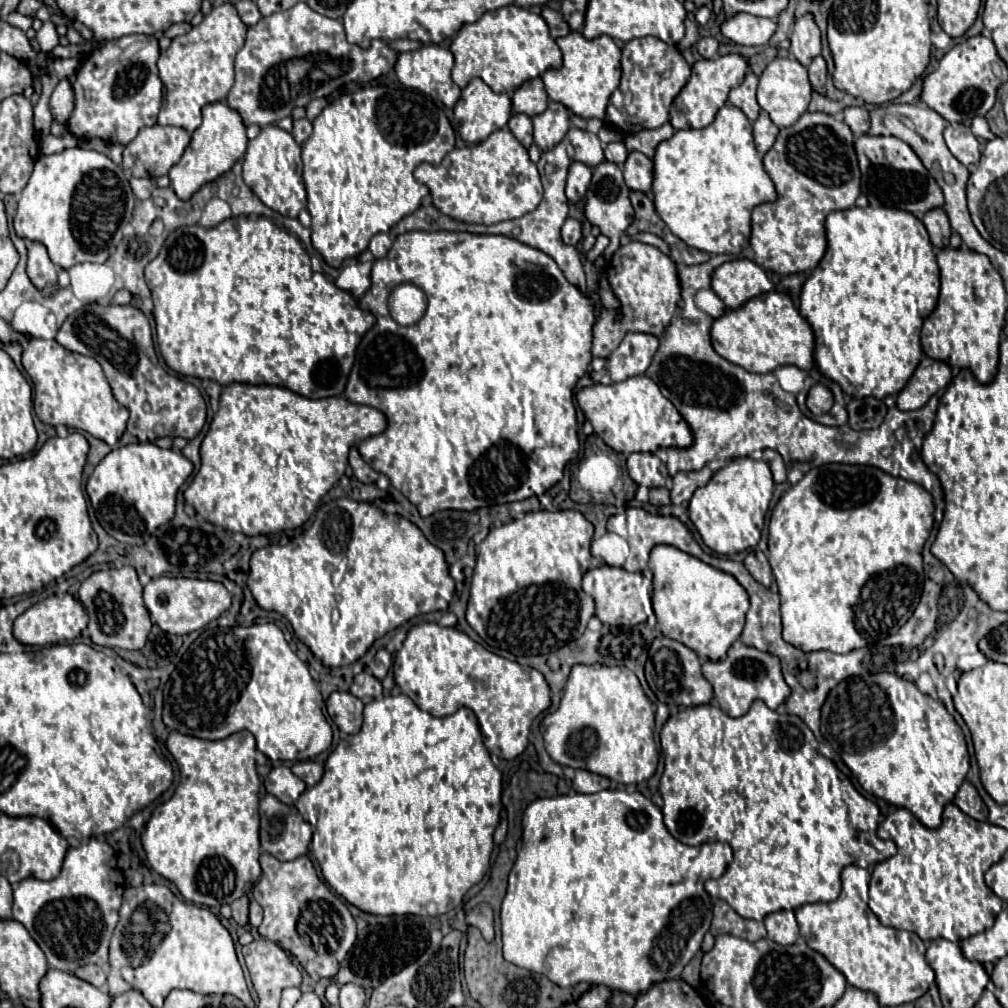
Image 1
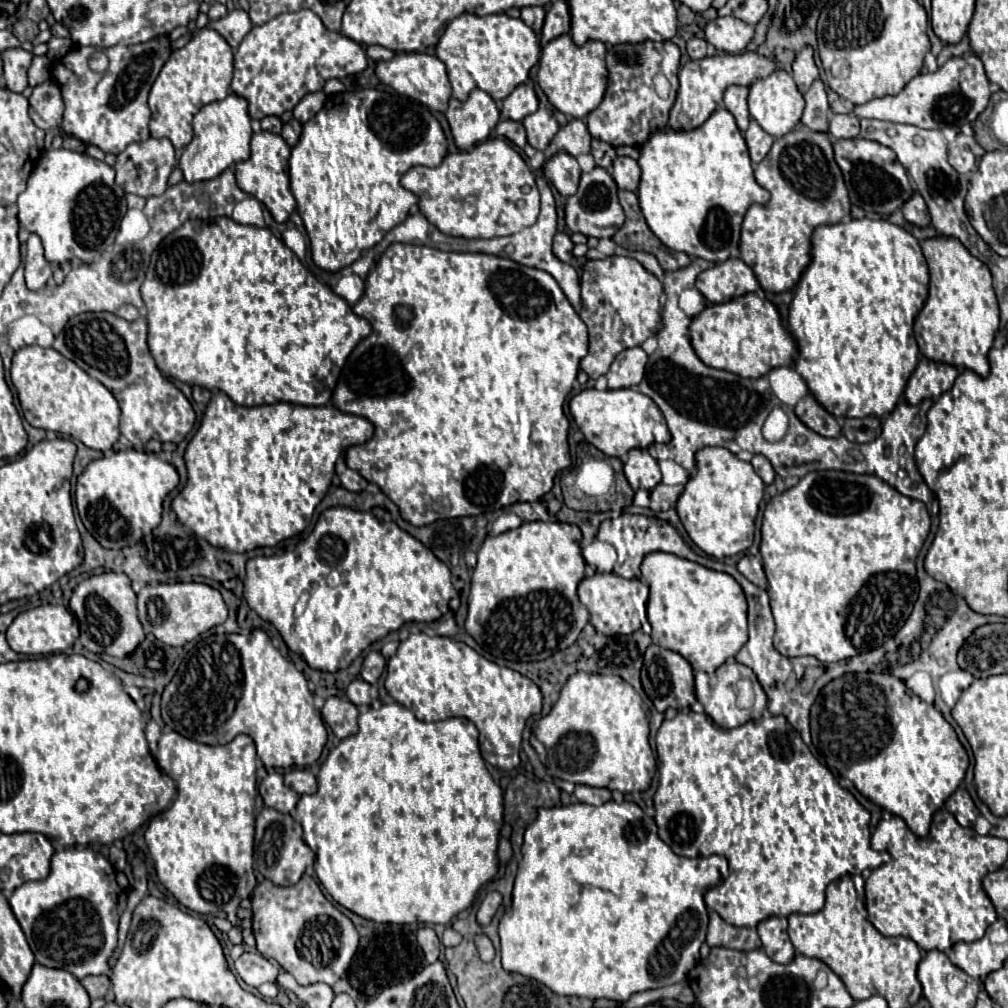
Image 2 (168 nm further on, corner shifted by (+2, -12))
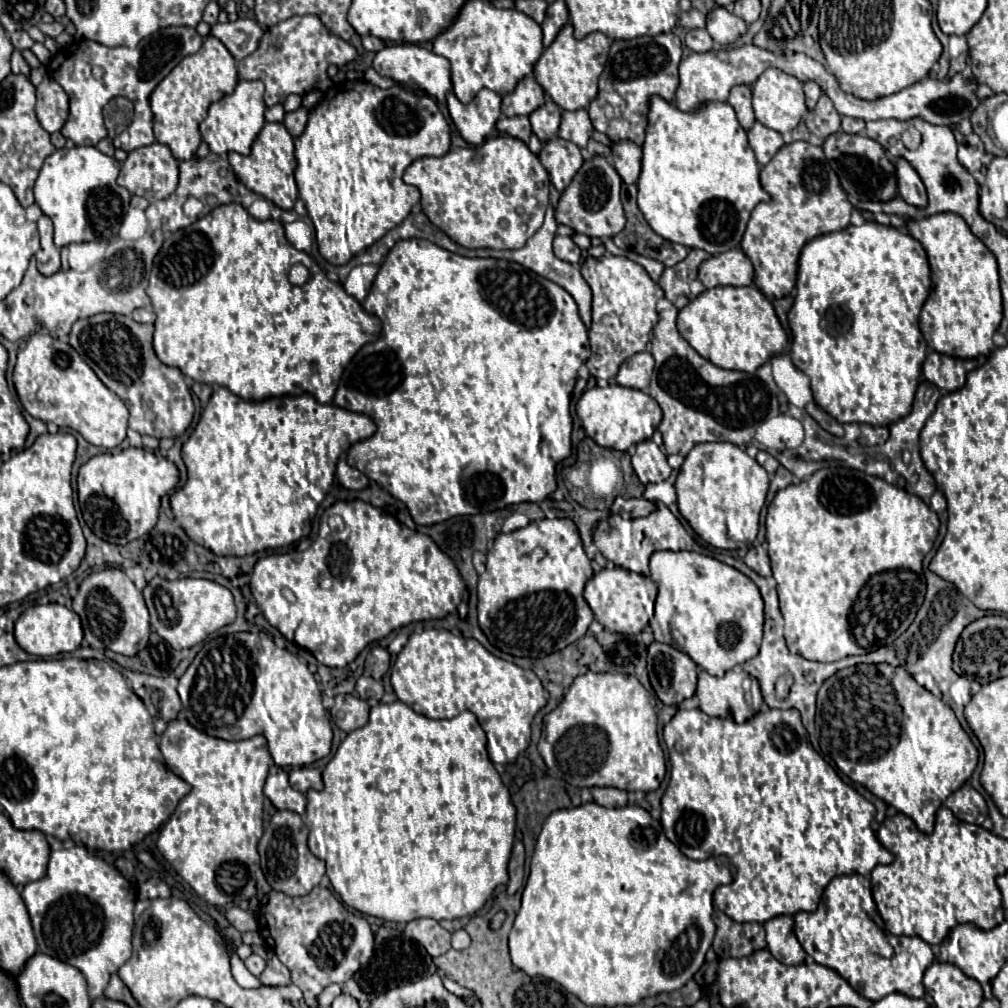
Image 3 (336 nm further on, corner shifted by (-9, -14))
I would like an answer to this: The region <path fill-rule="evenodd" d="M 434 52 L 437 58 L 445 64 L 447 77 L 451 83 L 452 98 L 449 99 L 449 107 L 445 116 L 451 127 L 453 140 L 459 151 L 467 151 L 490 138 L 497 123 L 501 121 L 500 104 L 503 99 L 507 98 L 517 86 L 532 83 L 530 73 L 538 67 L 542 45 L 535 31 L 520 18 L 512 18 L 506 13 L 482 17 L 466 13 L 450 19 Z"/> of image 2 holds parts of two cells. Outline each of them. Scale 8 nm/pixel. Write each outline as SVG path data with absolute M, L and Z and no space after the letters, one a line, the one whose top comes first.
M506 13L491 14L488 16L475 16L462 14L450 19L446 30L441 35L434 50L437 58L446 66L447 77L451 83L452 97L465 102L474 88L487 92L496 103L501 104L503 99L521 84L532 83L530 73L538 67L541 57L542 45L537 34L520 18L512 18Z
M474 88L463 103L455 97L449 99L445 113L459 151L473 149L474 145L488 140L501 121L500 115L500 104L479 88Z

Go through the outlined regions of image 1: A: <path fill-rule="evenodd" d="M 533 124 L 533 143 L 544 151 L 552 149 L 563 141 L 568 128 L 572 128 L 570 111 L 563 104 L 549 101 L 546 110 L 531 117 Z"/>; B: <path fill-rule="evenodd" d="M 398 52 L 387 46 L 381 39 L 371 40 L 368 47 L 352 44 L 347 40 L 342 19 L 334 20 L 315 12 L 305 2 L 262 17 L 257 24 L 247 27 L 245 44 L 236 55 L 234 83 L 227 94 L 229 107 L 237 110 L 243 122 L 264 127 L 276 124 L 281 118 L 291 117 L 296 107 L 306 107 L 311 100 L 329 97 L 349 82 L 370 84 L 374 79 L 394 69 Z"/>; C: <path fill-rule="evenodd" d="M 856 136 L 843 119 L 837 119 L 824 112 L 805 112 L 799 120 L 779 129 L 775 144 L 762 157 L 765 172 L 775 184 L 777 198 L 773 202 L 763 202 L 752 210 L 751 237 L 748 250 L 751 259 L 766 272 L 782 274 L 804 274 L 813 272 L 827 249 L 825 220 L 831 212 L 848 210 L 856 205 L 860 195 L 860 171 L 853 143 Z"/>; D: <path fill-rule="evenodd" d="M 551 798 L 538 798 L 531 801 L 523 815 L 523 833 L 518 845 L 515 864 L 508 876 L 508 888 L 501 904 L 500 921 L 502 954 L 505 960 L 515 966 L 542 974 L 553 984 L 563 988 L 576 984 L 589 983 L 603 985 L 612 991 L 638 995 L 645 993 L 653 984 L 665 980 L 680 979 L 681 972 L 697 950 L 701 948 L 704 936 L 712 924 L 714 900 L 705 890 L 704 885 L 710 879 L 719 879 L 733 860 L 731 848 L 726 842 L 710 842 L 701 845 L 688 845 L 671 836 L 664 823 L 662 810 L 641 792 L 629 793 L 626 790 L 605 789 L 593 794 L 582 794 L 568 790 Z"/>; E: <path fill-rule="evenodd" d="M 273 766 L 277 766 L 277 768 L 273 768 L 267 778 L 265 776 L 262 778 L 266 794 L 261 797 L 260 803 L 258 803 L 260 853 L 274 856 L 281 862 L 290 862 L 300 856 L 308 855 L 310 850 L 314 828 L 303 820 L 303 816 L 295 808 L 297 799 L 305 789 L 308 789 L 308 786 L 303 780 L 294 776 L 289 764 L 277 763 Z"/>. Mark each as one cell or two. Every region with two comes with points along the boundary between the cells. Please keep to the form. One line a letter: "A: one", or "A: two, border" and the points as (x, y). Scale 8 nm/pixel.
A: one
B: one
C: one
D: one
E: two, border (266, 793), (274, 795), (284, 803), (294, 805)

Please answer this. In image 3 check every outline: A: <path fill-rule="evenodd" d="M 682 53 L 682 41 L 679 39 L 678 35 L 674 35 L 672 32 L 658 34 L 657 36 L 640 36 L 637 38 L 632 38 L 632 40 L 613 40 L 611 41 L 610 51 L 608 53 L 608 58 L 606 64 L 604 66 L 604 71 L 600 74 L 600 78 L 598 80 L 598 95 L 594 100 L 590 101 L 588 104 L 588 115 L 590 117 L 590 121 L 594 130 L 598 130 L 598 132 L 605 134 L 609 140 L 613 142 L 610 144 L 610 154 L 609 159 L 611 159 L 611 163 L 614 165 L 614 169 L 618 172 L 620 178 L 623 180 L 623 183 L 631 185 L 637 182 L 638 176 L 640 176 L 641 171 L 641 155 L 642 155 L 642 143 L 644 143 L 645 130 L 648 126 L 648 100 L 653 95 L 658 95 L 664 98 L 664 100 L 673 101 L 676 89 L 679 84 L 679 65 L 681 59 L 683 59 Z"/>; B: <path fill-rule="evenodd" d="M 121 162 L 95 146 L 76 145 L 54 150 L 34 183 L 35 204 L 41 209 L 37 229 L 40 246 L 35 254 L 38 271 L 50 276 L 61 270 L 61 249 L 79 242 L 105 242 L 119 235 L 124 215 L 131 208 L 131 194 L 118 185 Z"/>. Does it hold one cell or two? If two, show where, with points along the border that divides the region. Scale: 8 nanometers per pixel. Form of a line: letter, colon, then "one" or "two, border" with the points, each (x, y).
A: two, border (613, 142), (628, 139), (640, 147)
B: two, border (42, 213), (51, 220), (52, 239), (60, 249)

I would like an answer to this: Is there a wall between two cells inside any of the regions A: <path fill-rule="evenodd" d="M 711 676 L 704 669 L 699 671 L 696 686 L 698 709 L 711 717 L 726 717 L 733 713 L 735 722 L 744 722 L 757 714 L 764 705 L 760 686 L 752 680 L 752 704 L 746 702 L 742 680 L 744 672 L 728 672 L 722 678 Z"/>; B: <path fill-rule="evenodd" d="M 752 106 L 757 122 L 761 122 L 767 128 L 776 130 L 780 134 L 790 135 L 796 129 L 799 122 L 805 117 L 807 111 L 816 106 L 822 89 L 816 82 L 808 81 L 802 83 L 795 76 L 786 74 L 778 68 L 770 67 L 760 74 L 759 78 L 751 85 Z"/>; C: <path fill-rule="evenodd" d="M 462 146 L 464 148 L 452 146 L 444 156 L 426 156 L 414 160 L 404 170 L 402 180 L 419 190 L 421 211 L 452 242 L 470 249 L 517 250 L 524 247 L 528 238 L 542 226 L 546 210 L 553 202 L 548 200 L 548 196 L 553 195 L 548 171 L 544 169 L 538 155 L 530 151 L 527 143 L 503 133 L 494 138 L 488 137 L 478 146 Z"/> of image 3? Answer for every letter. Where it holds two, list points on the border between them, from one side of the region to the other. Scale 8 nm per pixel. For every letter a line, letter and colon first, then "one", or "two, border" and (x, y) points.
A: one
B: two, border (803, 83), (804, 103), (808, 110)
C: one

